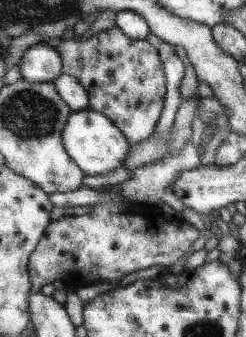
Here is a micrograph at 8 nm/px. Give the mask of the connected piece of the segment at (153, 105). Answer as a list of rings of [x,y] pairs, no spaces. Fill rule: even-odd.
[[[115,26],[99,31],[85,40],[80,40],[79,36],[73,35],[71,39],[58,44],[55,49],[60,54],[61,73],[75,77],[83,87],[83,91],[87,93],[87,101],[89,101],[87,108],[99,111],[105,115],[105,118],[112,120],[121,135],[127,139],[128,146],[149,139],[156,129],[167,89],[159,50],[145,39],[130,39]]]

